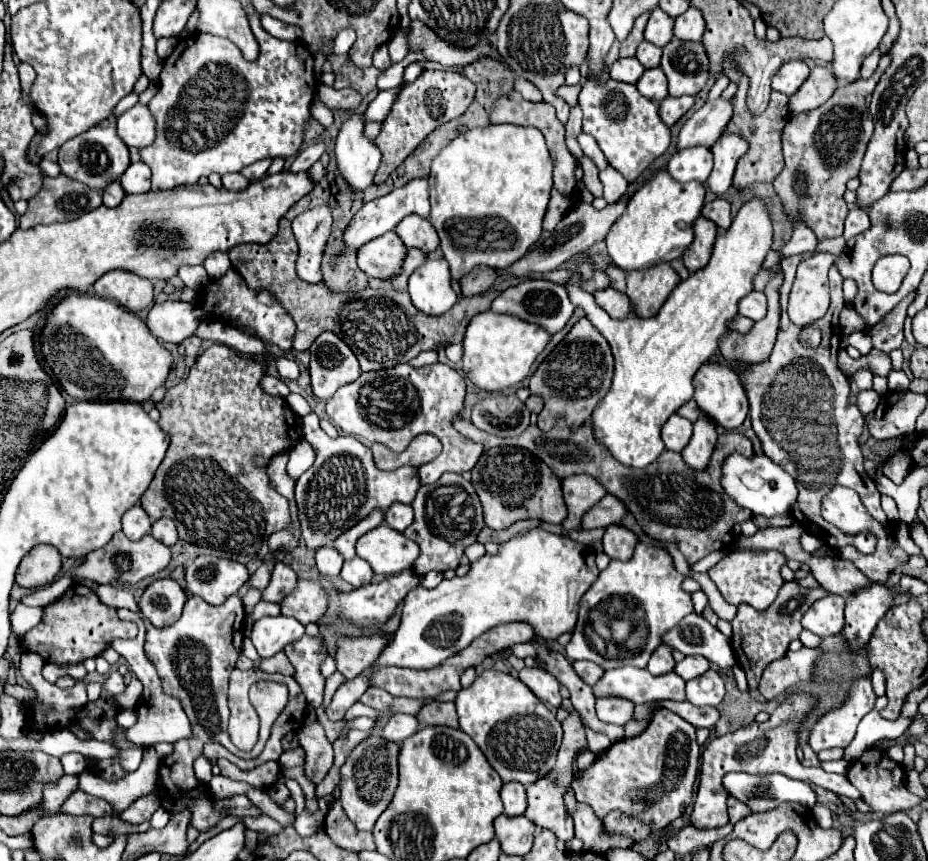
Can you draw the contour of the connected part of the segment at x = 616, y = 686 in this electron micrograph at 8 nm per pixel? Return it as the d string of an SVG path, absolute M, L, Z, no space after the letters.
M615 668L607 670L603 678L593 686L595 698L625 698L633 704L651 700L685 700L685 682L675 674L653 676L643 668Z

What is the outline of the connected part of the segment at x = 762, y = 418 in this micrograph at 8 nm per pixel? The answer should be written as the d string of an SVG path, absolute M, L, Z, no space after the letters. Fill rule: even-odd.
M791 256L791 258L785 258L781 262L781 270L783 270L783 284L781 284L781 322L779 322L779 334L777 334L777 342L775 342L775 348L773 348L773 354L769 360L765 360L763 364L757 364L749 370L745 370L741 374L741 384L747 392L747 398L749 398L749 414L751 414L751 422L753 422L753 430L757 432L761 444L763 444L763 450L765 454L775 460L785 472L789 472L795 480L797 480L797 488L799 488L799 498L797 498L797 504L795 504L795 510L801 512L801 514L795 514L799 522L811 526L807 530L815 530L811 532L813 536L817 536L819 540L823 540L829 548L833 550L841 550L843 546L853 545L857 550L869 554L873 552L875 548L875 538L871 534L857 534L857 536L849 536L841 532L839 528L835 528L833 524L829 524L827 520L823 520L821 516L821 500L823 496L833 488L833 486L847 486L847 488L853 488L867 512L871 514L875 520L881 522L881 526L891 526L885 512L881 510L881 504L879 504L879 490L875 486L873 480L863 480L863 470L859 466L863 466L863 456L861 456L861 448L859 448L859 438L865 430L865 416L859 412L857 406L851 406L849 404L849 382L847 378L841 374L841 370L837 368L837 352L839 352L839 312L843 310L845 302L843 302L843 290L841 290L841 284L843 284L843 278L841 274L833 274L829 276L831 278L831 306L825 314L825 318L817 320L815 326L821 330L823 338L821 338L821 344L817 348L807 348L799 342L799 332L801 328L795 326L789 316L787 316L787 296L789 296L789 290L791 290L791 284L795 280L795 270L801 262L801 256Z

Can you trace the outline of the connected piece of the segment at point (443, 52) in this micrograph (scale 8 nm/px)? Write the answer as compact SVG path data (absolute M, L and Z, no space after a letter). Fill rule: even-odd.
M419 20L411 22L411 28L407 32L407 44L411 52L423 52L427 60L439 62L445 68L459 66L459 64L465 66L481 56L491 54L491 46L475 46L471 50L459 50L455 46L449 46L433 30L429 30L429 26L425 26Z

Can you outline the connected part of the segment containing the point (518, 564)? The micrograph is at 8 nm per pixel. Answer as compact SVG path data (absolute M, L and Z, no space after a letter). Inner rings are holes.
M533 528L501 544L497 556L485 554L477 562L471 562L469 574L443 579L433 590L421 586L413 588L405 596L403 616L397 632L377 662L365 670L365 674L359 674L359 678L347 680L339 686L331 706L325 710L329 720L339 722L345 718L347 708L351 708L363 696L363 692L371 686L373 672L379 668L437 668L497 624L523 620L529 622L535 628L535 634L543 640L557 640L563 632L573 630L577 622L579 600L597 580L597 576L599 568L595 566L595 556L587 546L565 536Z

